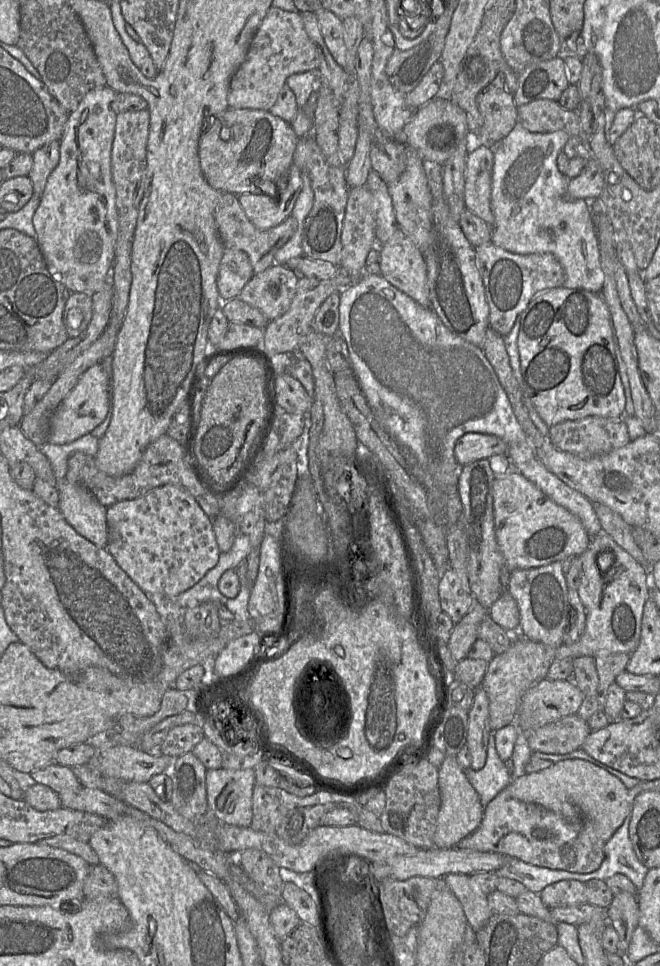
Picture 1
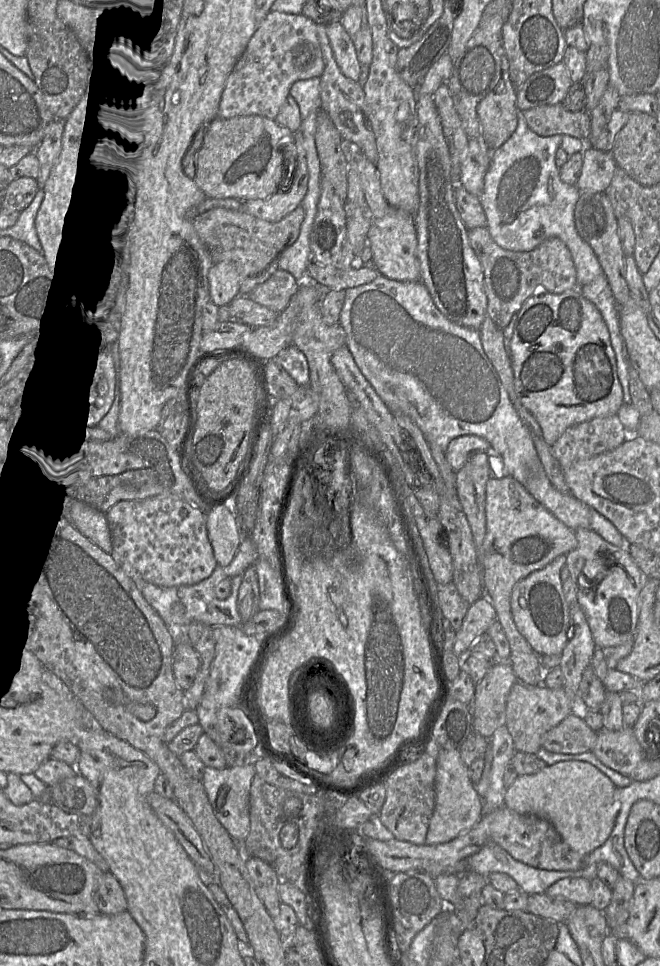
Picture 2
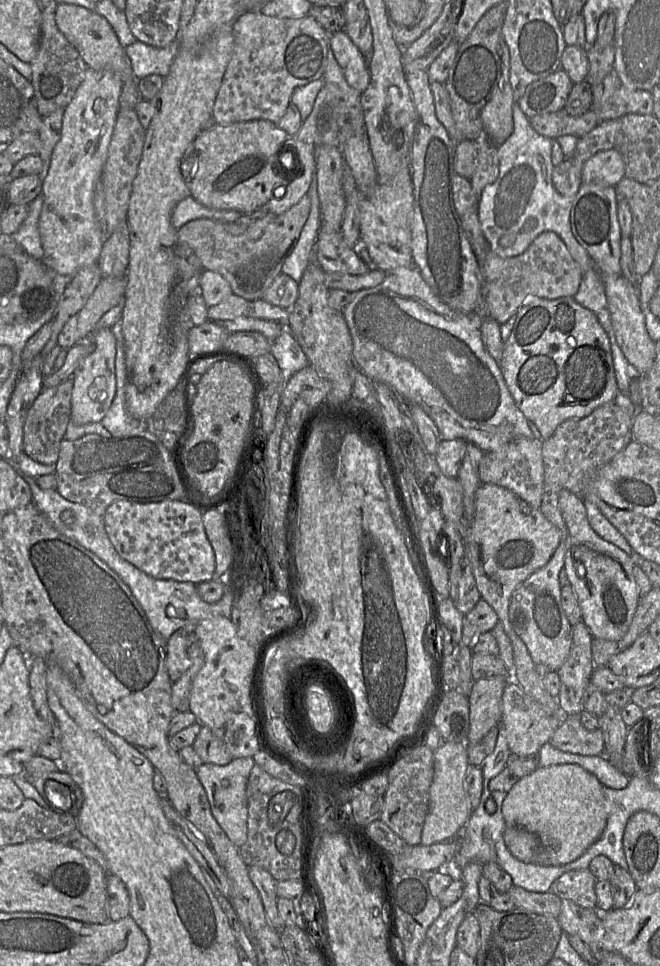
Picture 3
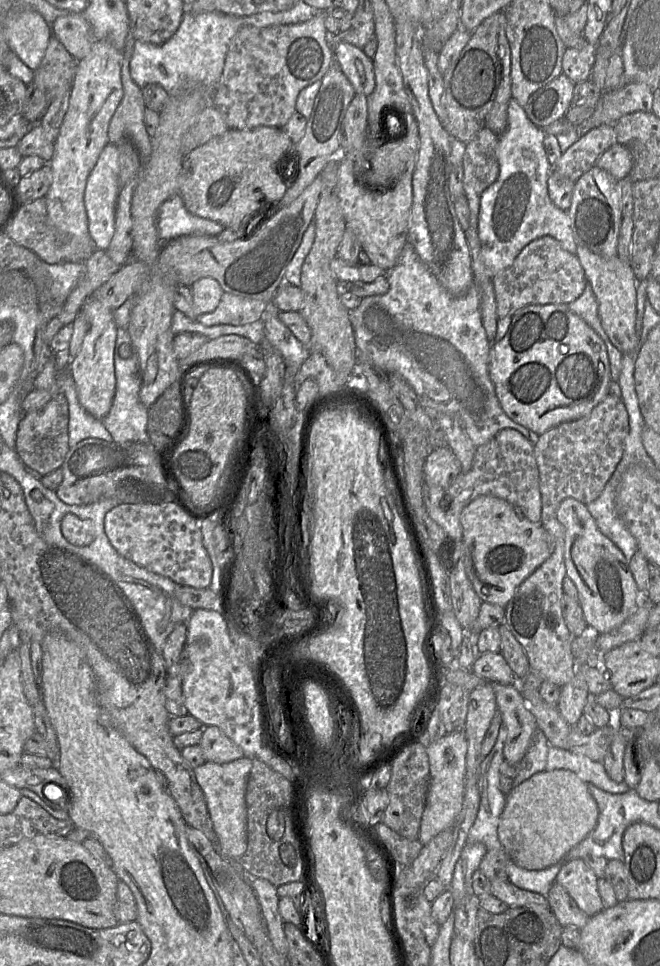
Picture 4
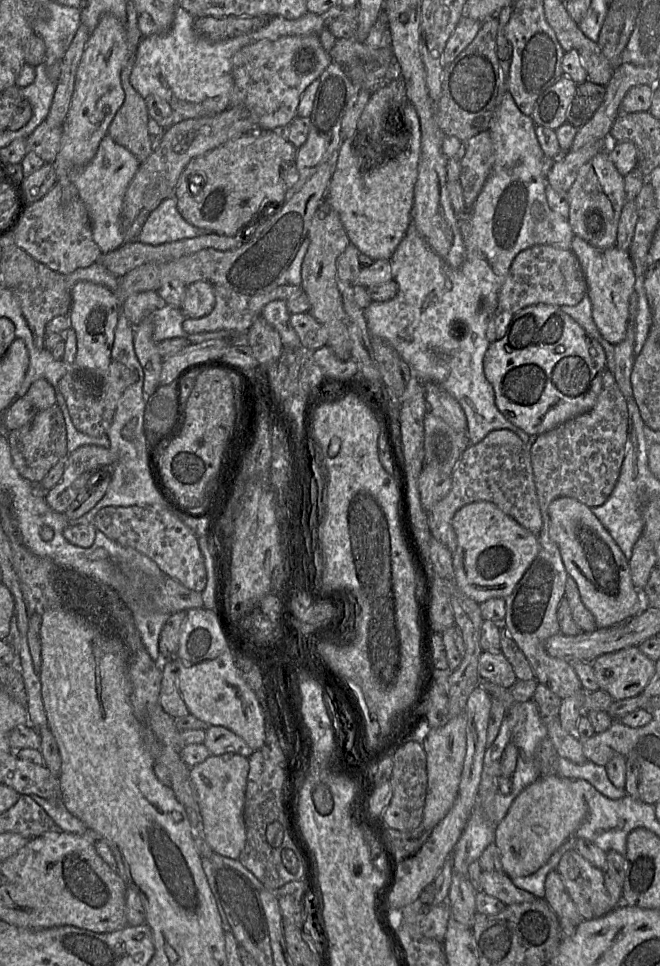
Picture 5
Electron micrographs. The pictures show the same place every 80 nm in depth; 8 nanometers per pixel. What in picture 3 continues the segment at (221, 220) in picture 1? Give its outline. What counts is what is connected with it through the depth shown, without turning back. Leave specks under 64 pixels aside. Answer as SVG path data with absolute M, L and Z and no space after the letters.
M306 194L286 212L263 215L250 225L208 218L194 219L178 230L178 240L193 250L203 270L221 274L233 294L247 301L257 301L262 299L274 279L282 273L283 263L298 242L310 207L310 198Z

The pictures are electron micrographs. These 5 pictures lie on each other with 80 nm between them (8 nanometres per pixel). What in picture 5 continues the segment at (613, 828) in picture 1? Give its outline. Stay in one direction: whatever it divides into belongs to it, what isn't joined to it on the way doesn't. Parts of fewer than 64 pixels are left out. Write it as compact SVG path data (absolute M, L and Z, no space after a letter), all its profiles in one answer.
M558 774L540 777L512 802L507 814L494 828L503 872L512 878L529 876L545 865L552 854L585 821L588 807L581 790L572 779Z

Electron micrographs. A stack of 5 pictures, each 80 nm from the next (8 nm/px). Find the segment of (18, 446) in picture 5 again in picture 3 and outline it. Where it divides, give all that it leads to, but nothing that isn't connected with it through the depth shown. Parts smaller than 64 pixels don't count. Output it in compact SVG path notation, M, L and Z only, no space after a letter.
M72 378L61 384L44 389L28 410L23 426L23 453L32 460L45 464L56 464L59 458L60 444L64 439L70 422Z

